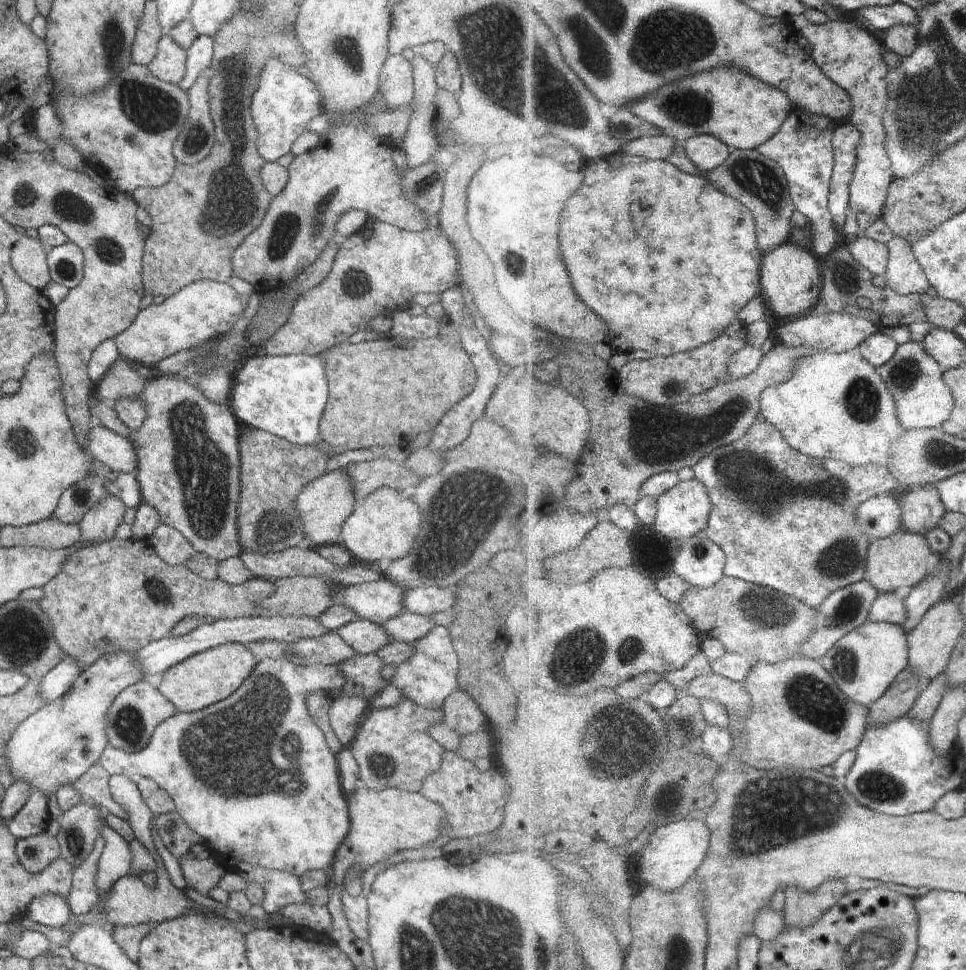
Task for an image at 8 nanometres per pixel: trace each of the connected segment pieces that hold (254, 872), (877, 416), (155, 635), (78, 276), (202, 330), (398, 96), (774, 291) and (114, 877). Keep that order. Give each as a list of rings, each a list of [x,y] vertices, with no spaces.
[[[242,863],[239,867],[238,872],[244,872],[247,881],[258,883],[263,888],[265,897],[260,913],[276,915],[285,906],[309,902],[300,877],[250,863]]]
[[[859,349],[847,353],[820,350],[811,357],[803,358],[799,361],[799,370],[788,382],[764,392],[762,403],[762,413],[767,421],[774,423],[786,438],[790,438],[794,448],[800,448],[810,456],[842,458],[853,465],[876,463],[888,467],[892,460],[890,446],[904,433],[893,392]]]
[[[114,538],[110,542],[80,548],[72,552],[62,572],[50,579],[43,587],[44,596],[38,604],[51,618],[53,635],[63,653],[74,657],[86,670],[99,658],[116,651],[134,651],[144,648],[150,642],[170,637],[174,627],[186,616],[201,617],[204,620],[258,617],[261,614],[259,602],[275,593],[273,580],[252,576],[239,585],[231,585],[220,579],[207,581],[186,567],[166,564],[148,540]]]
[[[70,241],[59,247],[53,247],[47,254],[51,280],[70,291],[81,283],[84,263],[83,252]]]
[[[199,280],[182,287],[176,294],[158,299],[147,308],[140,310],[134,322],[113,339],[123,357],[140,366],[152,366],[177,352],[197,347],[208,339],[214,339],[228,332],[243,317],[245,306],[245,301],[228,282]]]
[[[401,54],[389,55],[379,74],[379,91],[384,96],[384,108],[405,109],[413,102],[415,88],[409,61]]]
[[[788,242],[771,252],[763,261],[763,296],[769,307],[782,318],[800,318],[817,310],[824,290],[818,258],[812,249]]]
[[[104,825],[100,831],[101,838],[106,840],[102,858],[99,859],[99,867],[96,875],[97,891],[104,895],[113,884],[130,874],[130,860],[132,854],[127,843],[116,831],[108,825]]]

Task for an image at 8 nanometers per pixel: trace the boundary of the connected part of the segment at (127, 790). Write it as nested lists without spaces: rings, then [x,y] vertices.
[[[112,775],[109,780],[109,789],[113,799],[127,812],[127,820],[137,838],[157,858],[157,852],[151,829],[153,828],[154,814],[141,799],[138,787],[125,775]]]

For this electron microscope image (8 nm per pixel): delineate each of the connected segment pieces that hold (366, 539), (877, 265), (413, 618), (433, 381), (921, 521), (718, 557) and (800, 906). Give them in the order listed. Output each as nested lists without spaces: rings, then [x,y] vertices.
[[[382,487],[354,506],[352,514],[341,528],[340,544],[351,552],[354,560],[368,560],[371,564],[382,558],[404,559],[414,546],[420,524],[422,512],[412,498],[404,498],[397,488]]]
[[[863,235],[849,240],[854,256],[875,275],[886,277],[891,259],[888,243],[879,242]]]
[[[404,611],[399,617],[387,620],[382,626],[393,636],[393,640],[415,643],[438,625],[429,615],[420,616]]]
[[[438,335],[437,337],[427,339],[405,339],[402,337],[384,336],[382,339],[375,341],[364,341],[354,343],[348,341],[338,346],[329,348],[318,356],[325,363],[326,378],[329,386],[329,397],[319,424],[319,433],[324,443],[328,443],[335,454],[342,454],[354,448],[370,448],[370,446],[408,446],[420,432],[432,432],[434,426],[440,422],[440,418],[444,416],[446,410],[450,410],[454,404],[458,404],[464,396],[468,396],[474,390],[477,381],[477,372],[469,354],[460,346],[460,342],[450,342],[445,337]]]
[[[936,486],[914,488],[908,494],[898,494],[903,506],[903,525],[905,530],[928,534],[930,530],[939,527],[947,515],[947,508],[941,491]]]
[[[702,532],[683,541],[682,554],[676,560],[676,572],[698,588],[712,588],[724,578],[726,552]]]
[[[840,877],[826,881],[825,885],[815,891],[788,888],[784,910],[787,918],[786,926],[807,927],[817,923],[847,893],[848,880]]]

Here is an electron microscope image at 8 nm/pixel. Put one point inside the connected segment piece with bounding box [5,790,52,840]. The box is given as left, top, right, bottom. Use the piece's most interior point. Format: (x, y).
(33, 818)

